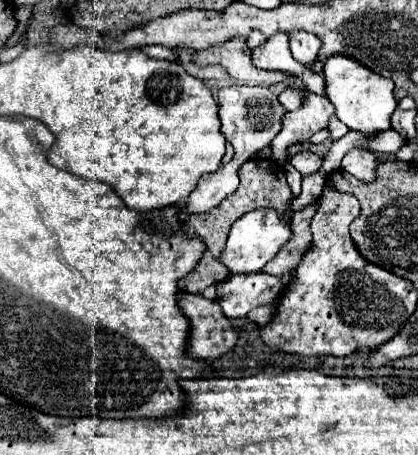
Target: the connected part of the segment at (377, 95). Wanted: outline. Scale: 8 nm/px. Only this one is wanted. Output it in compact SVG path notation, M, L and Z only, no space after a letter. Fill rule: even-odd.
M343 53L329 57L323 67L323 77L327 83L327 97L337 109L337 117L349 127L363 133L375 133L391 127L391 113L397 107L393 97L393 81L371 73L365 65L359 65L353 57L343 57Z

